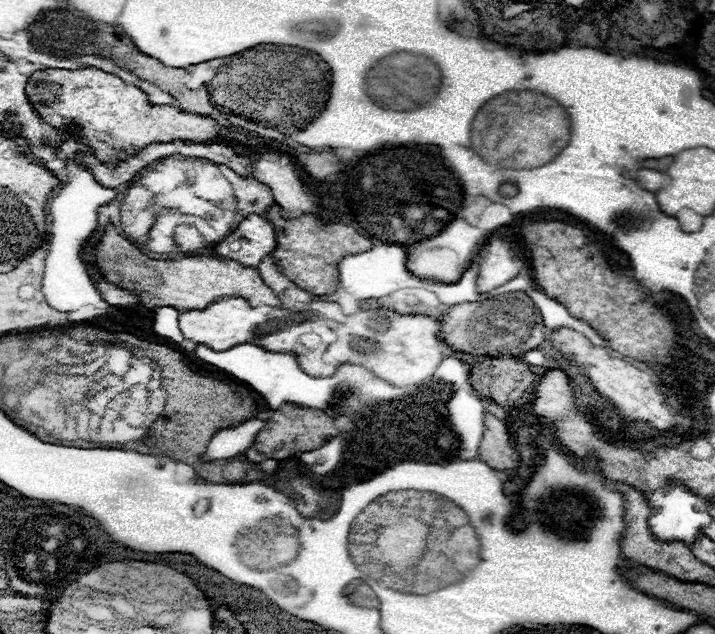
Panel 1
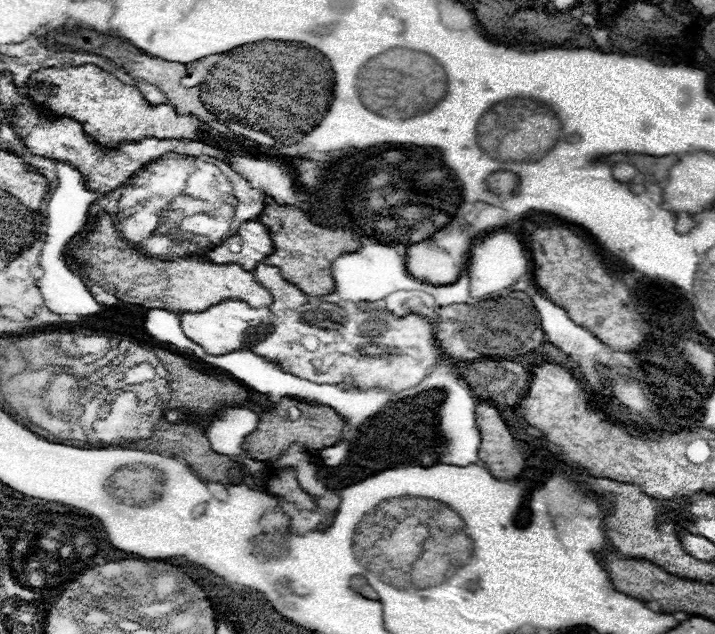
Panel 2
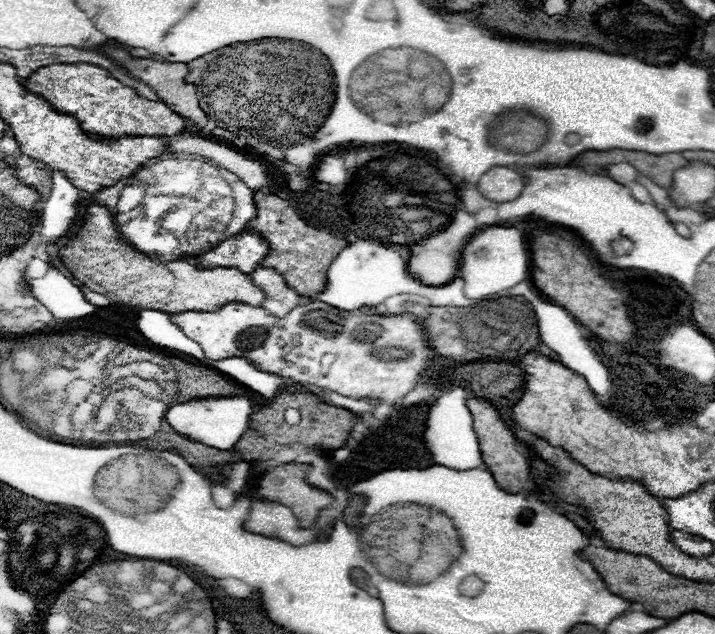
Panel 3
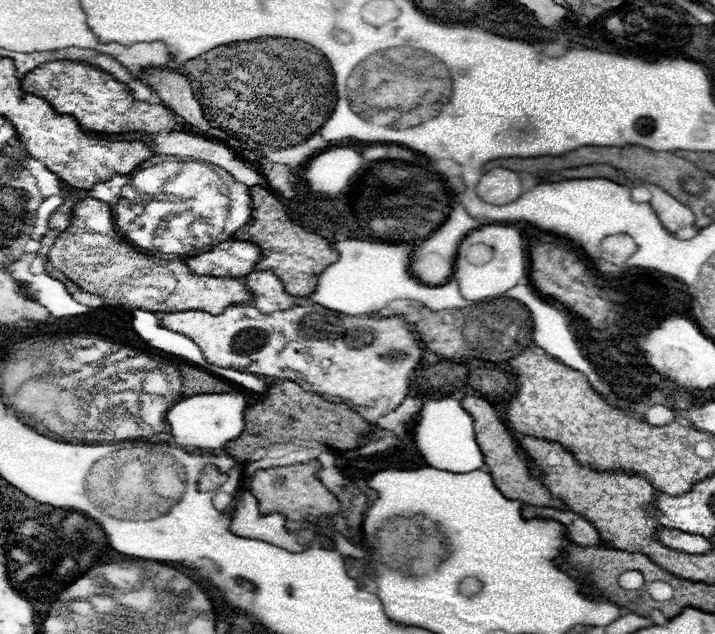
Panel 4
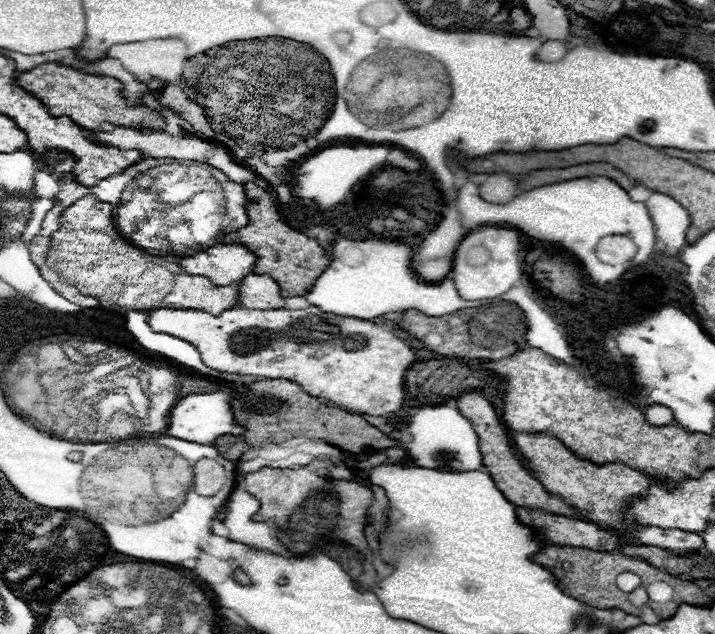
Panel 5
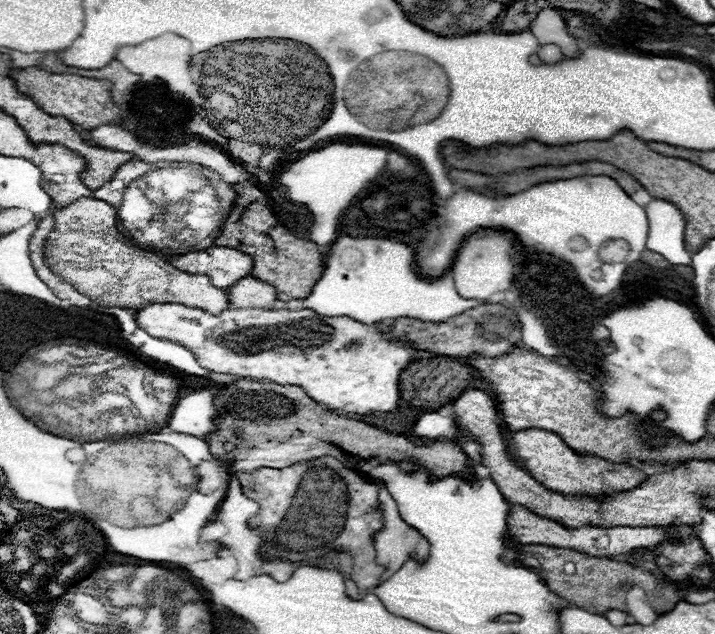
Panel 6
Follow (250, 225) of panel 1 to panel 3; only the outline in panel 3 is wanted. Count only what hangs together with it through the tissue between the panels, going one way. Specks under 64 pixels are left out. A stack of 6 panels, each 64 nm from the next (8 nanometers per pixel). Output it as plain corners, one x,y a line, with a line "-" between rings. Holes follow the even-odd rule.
242,230
234,238
220,242
214,250
196,258
200,268
238,268
244,274
250,274
258,268
266,256
266,240
256,232

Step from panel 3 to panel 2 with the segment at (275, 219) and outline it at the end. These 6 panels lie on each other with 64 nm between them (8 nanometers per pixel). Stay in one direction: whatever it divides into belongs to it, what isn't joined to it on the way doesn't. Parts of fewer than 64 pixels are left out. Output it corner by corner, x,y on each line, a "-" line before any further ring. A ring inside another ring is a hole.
266,196
266,206
264,206
262,214
258,216
258,220
268,228
270,238
274,242
274,252
266,258
266,264
280,268
282,276
290,284
294,284
302,292
306,292
308,296
330,294
334,290
334,278
330,274
332,262
340,254
352,252
362,244
358,238
354,238
354,234
350,230
320,228
320,226
312,224
310,218
302,210
298,210
294,206
282,206
270,196

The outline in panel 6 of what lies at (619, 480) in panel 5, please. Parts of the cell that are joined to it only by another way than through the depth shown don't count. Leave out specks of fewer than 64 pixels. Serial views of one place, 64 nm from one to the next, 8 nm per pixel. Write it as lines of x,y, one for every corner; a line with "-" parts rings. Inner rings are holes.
528,428
528,430
520,430
512,436
512,446
514,450
514,458
518,462
520,468
524,468
532,478
536,478
542,486
550,488
550,490
560,490
564,494
598,494
598,492
622,492
622,490
632,490
638,484
642,484
646,480
646,474
638,468
632,468
628,464
616,464
616,462
608,462
608,460
600,460
596,456
584,456
574,452
570,446
566,446
566,442
554,434
554,432
546,432
546,430
538,430
538,428

